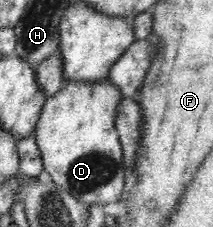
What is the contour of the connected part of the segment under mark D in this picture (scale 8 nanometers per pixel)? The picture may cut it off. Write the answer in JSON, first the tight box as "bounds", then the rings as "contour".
{"bounds":[32,80,124,205],"contour":[[[71,80],[64,84],[60,92],[44,102],[40,118],[34,126],[32,135],[42,157],[42,168],[60,188],[86,205],[94,202],[103,205],[118,202],[124,191],[124,156],[114,120],[118,102],[123,97],[120,89],[108,80],[101,83]]]}

